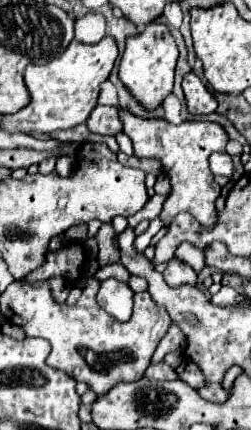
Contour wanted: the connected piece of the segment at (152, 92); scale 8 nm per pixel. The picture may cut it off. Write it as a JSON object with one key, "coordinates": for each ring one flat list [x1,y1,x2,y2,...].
{"coordinates":[[152,21,150,25,146,25,146,29,142,33,126,37,126,47,124,47,124,53,120,59,118,75,120,75,120,81,132,91,132,95,146,109,154,109,172,91,176,59,178,59,178,47,176,47,174,37,170,35,168,27,164,23]]}

